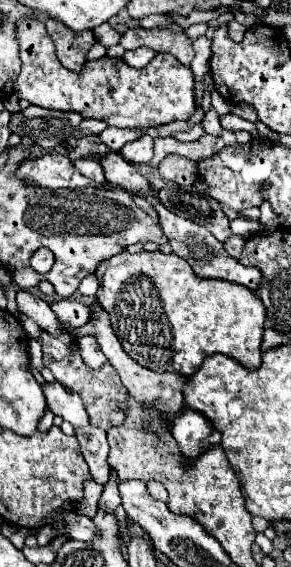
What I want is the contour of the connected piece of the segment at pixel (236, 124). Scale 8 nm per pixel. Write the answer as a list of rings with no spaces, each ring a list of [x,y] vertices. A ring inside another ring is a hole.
[[[224,114],[224,116],[220,116],[220,124],[222,124],[226,130],[232,130],[232,132],[238,132],[238,130],[248,130],[254,138],[268,142],[266,138],[260,138],[260,136],[258,136],[258,132],[256,132],[256,128],[254,128],[254,124],[252,124],[252,122],[242,120],[242,118],[234,116],[234,114]]]

